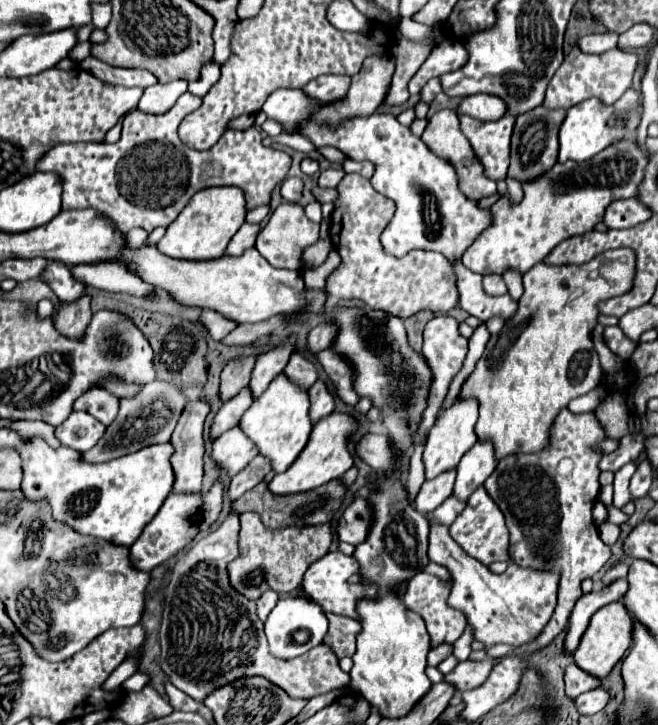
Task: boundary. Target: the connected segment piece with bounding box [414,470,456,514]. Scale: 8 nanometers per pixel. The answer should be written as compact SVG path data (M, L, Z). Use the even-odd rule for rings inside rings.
M448 470L448 474L440 474L440 478L426 480L414 502L416 510L420 514L434 512L452 494L454 480L456 480L456 470Z

